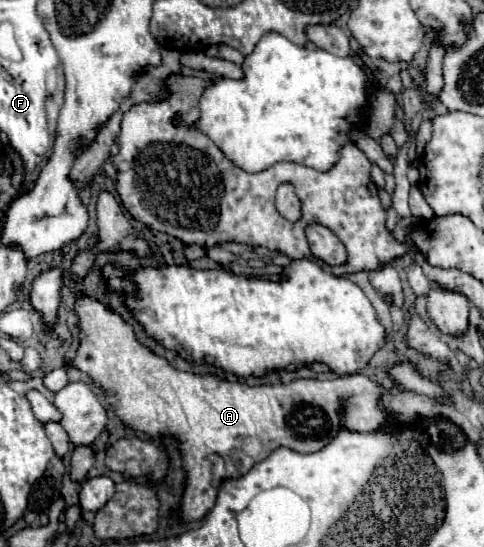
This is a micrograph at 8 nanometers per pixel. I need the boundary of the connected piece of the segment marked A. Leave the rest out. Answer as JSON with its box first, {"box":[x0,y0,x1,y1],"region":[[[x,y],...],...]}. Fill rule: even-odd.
{"box":[74,293,386,521],"region":[[[76,293],[74,301],[78,329],[80,329],[80,347],[74,357],[74,367],[90,375],[92,383],[104,391],[108,405],[112,407],[114,415],[130,429],[142,431],[152,439],[158,437],[174,437],[180,443],[182,463],[186,471],[186,487],[178,505],[178,517],[182,521],[198,521],[202,519],[214,505],[214,497],[218,493],[218,477],[214,471],[214,457],[206,457],[210,453],[224,455],[232,453],[236,445],[236,437],[258,437],[264,445],[288,447],[298,453],[314,453],[320,451],[332,437],[336,437],[340,423],[352,431],[372,431],[378,429],[386,421],[386,411],[380,407],[378,397],[386,393],[386,389],[366,375],[342,375],[334,379],[296,379],[292,383],[274,383],[274,385],[256,385],[250,387],[246,383],[224,381],[216,375],[204,373],[186,373],[174,369],[164,357],[152,353],[144,347],[132,329],[118,313],[110,311],[110,307],[94,297],[84,293]]]}

